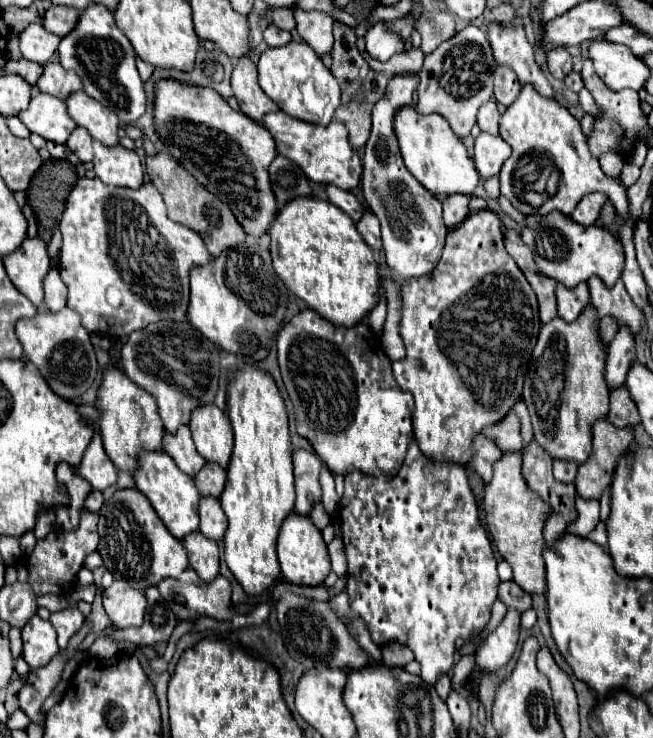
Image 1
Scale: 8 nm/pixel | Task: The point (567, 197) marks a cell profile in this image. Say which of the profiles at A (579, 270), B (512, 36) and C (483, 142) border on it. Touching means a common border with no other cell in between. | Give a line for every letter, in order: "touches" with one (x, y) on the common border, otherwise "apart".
A: touches (548, 212)
B: touches (537, 91)
C: touches (510, 154)

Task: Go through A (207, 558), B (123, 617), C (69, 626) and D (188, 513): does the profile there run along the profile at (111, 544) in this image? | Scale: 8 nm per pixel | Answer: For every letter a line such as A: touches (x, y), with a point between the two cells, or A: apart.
A: touches (185, 552)
B: touches (129, 584)
C: apart
D: touches (157, 514)

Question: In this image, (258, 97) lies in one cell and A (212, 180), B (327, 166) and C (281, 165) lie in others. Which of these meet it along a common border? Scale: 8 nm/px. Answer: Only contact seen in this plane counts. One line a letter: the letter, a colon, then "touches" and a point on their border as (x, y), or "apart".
A: touches (249, 116)
B: touches (267, 113)
C: apart

